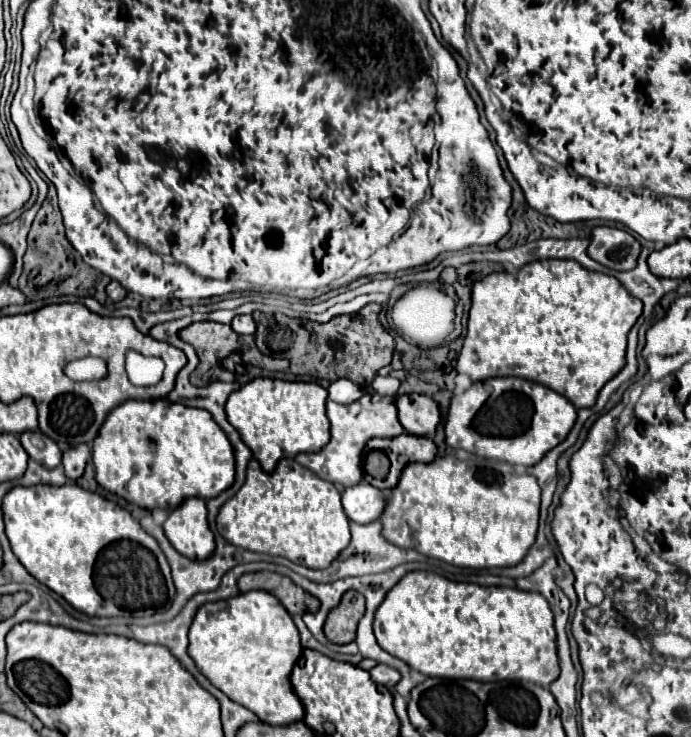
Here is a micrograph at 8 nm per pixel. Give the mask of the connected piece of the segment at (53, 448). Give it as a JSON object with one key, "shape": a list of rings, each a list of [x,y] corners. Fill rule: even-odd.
{"shape":[[[23,431],[19,435],[21,445],[25,447],[27,455],[41,463],[43,467],[57,467],[61,463],[61,451],[57,447],[57,443],[53,439],[49,439],[47,435],[43,435],[41,431]]]}

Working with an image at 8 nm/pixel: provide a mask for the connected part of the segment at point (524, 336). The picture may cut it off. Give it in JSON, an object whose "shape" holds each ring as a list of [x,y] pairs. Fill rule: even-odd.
{"shape":[[[541,259],[541,261],[527,263],[525,267],[521,267],[515,273],[507,273],[507,271],[491,273],[485,279],[481,279],[481,281],[477,281],[473,285],[469,323],[467,323],[467,337],[463,341],[463,349],[461,349],[459,359],[457,359],[457,371],[459,373],[467,373],[471,377],[471,381],[483,381],[483,379],[489,379],[489,377],[503,377],[503,375],[523,377],[523,379],[541,383],[541,385],[557,391],[559,395],[567,397],[577,409],[591,407],[595,403],[597,393],[601,391],[601,387],[623,369],[623,365],[625,365],[625,349],[627,349],[627,333],[631,331],[631,327],[639,319],[641,307],[643,307],[641,301],[631,297],[629,291],[615,277],[609,277],[605,273],[593,273],[593,271],[581,267],[573,259]]]}

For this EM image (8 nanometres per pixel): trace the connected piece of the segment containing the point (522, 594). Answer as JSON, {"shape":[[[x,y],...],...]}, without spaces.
{"shape":[[[431,571],[407,573],[375,611],[377,643],[427,677],[529,681],[549,687],[559,675],[553,613],[541,593],[455,583]]]}

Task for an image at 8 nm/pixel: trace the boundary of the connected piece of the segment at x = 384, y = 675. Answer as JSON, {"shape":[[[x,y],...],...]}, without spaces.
{"shape":[[[375,665],[371,671],[369,671],[371,679],[379,685],[385,685],[385,687],[393,687],[397,681],[399,681],[399,673],[389,667],[389,665]]]}

